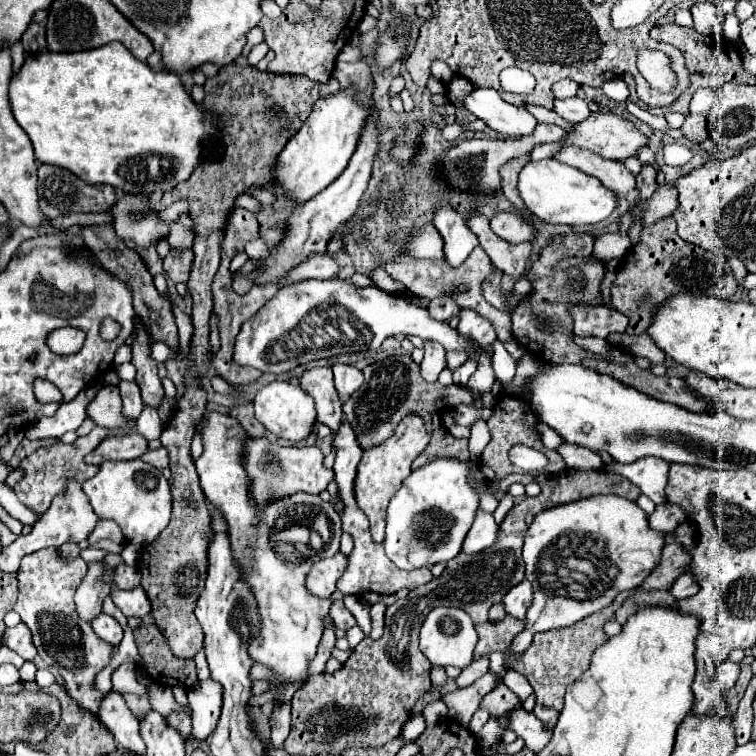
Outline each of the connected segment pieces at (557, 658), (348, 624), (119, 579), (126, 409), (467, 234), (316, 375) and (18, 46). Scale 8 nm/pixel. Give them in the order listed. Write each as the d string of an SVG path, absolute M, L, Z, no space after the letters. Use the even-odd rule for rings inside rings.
M629 593L617 595L611 605L607 605L605 609L581 619L573 627L561 627L561 629L551 629L551 631L537 633L533 637L531 647L525 651L525 655L519 661L505 659L505 663L511 663L511 669L517 669L519 673L523 673L527 677L529 685L533 687L533 691L537 695L537 703L541 703L545 707L551 707L555 711L561 711L565 687L589 669L589 659L591 659L593 651L601 643L605 643L605 639L607 639L607 635L601 631L601 627L603 627L605 621L609 621L613 617L615 609L623 603L625 597L629 597Z
M343 601L333 603L333 611L329 611L329 615L331 615L331 619L335 621L335 625L337 625L339 629L343 629L343 631L347 631L347 629L351 629L351 627L357 625L357 619L343 607Z
M119 565L115 569L115 575L113 575L113 583L117 587L137 587L139 585L139 571L135 567L129 567L129 565Z
M122 380L118 387L121 389L121 397L123 397L123 413L129 419L135 419L141 413L141 407L143 407L138 385L135 381Z
M449 203L435 205L433 225L445 239L445 261L451 267L461 265L467 259L467 255L479 245L477 237L465 225L461 213Z
M315 367L301 375L301 387L315 399L317 421L327 425L333 433L339 431L343 421L343 405L333 385L331 367Z
M21 40L17 41L11 46L11 57L12 57L12 72L17 73L23 65L26 53L24 51Z

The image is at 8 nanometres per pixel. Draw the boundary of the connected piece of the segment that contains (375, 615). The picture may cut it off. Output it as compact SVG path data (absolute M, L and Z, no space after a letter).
M375 603L371 607L371 639L379 639L383 635L383 619L385 619L385 605L383 603Z

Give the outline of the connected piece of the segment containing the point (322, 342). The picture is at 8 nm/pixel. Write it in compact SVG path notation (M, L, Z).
M309 279L281 287L271 301L267 301L241 325L241 331L235 337L233 359L237 365L279 375L315 359L377 349L387 337L399 333L417 335L423 341L437 341L453 353L463 351L467 355L483 355L489 351L489 347L481 347L473 339L461 335L457 329L451 329L447 321L433 319L425 307L417 307L399 295L389 295L375 285L359 289L341 279Z

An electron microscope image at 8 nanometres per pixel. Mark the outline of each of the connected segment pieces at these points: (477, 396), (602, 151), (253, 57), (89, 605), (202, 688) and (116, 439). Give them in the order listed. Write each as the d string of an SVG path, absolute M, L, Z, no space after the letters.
M479 359L479 369L473 373L473 377L467 383L467 389L471 391L473 399L475 399L475 407L483 409L483 401L481 395L491 391L491 385L495 383L495 373L491 367L491 359Z
M591 113L585 121L573 125L569 131L565 131L565 137L557 143L545 143L545 145L537 145L533 147L531 151L531 159L533 161L541 161L541 159L549 159L553 157L555 153L559 153L563 147L569 147L569 145L575 145L575 147L581 147L581 149L589 149L605 159L615 159L615 161L623 161L631 155L637 155L637 149L641 145L647 145L647 139L645 135L641 135L631 121L625 121L613 113Z
M259 43L259 45L255 45L255 47L249 51L249 55L247 55L247 63L249 63L249 65L257 65L257 63L265 57L267 51L269 51L267 43Z
M101 561L91 563L89 565L89 575L85 577L85 583L81 583L81 587L75 593L75 607L77 607L77 615L91 623L103 609L103 599L109 595L111 585L99 583L97 577L103 575L105 569L101 565Z
M215 679L199 681L193 687L193 693L189 691L187 695L189 695L189 707L193 709L193 739L203 741L213 731L221 715L221 703L223 703L221 683L217 683Z
M139 433L125 435L109 435L101 441L101 445L85 457L85 463L99 465L101 459L139 459L147 451L147 439Z

